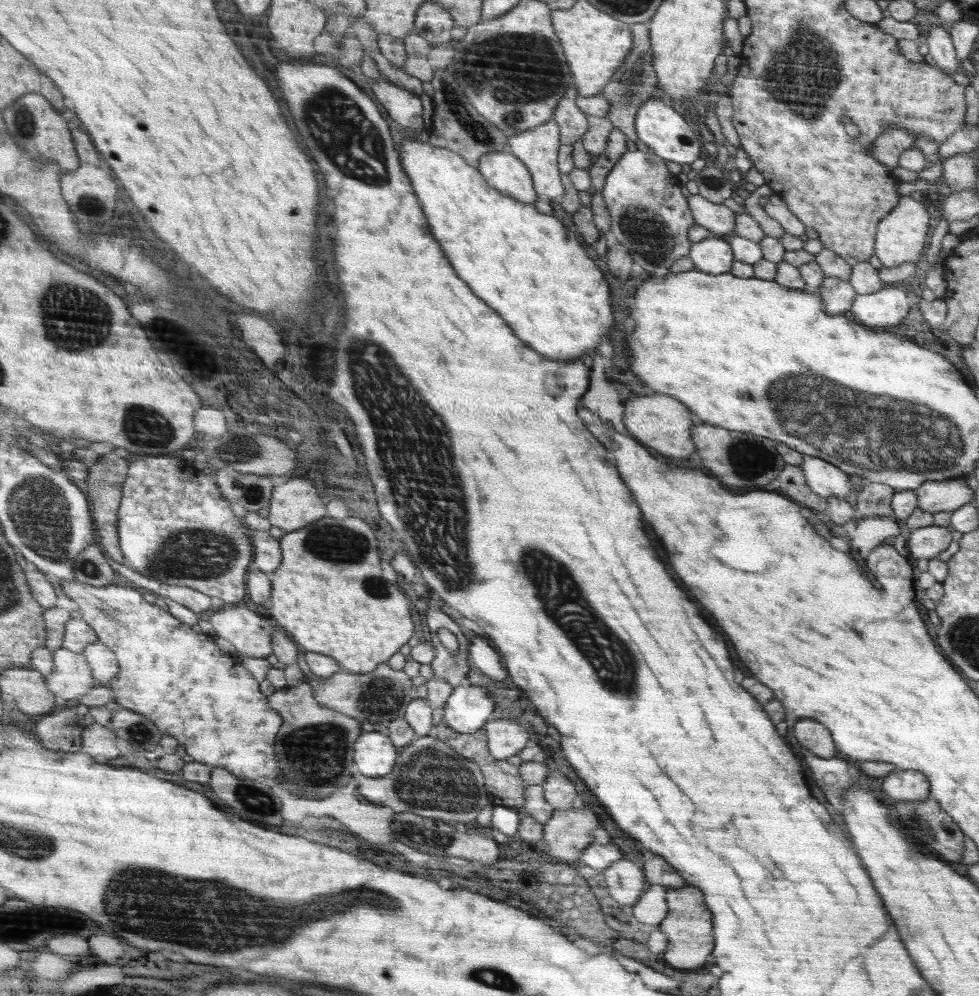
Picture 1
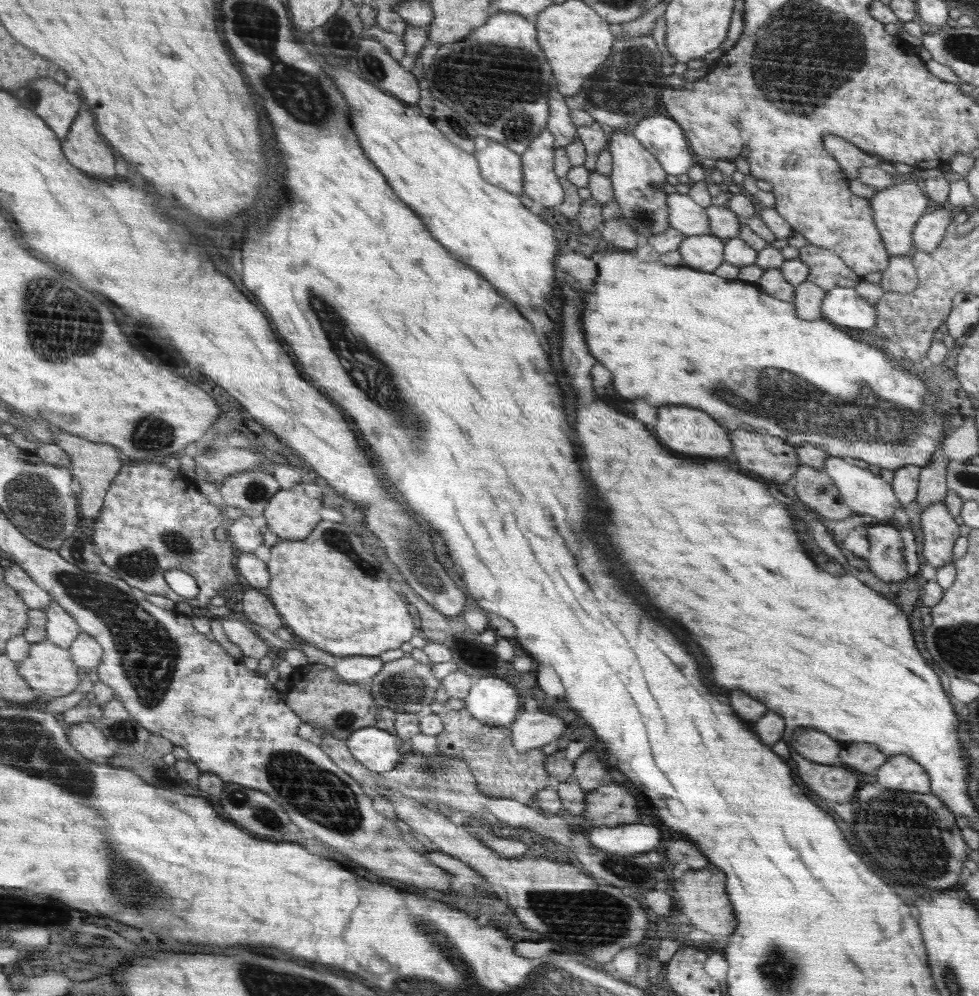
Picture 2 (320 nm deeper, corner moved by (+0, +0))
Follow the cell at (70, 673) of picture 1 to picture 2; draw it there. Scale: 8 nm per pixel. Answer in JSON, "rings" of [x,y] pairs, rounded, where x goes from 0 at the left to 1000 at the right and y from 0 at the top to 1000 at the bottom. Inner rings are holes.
{"rings":[[[51,642],[35,646],[31,659],[19,666],[19,669],[21,670],[19,676],[31,686],[31,689],[59,702],[74,697],[85,682],[82,678],[83,669],[76,663],[73,652],[63,651]]]}

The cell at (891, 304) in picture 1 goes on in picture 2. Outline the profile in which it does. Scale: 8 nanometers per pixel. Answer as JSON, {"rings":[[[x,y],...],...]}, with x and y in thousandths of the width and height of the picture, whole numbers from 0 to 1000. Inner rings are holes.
{"rings":[[[859,287],[847,291],[839,305],[842,320],[866,329],[895,327],[896,310],[892,304],[872,293],[873,288]]]}

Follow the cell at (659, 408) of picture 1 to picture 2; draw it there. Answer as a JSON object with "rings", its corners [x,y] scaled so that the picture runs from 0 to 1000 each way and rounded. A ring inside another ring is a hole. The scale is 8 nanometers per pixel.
{"rings":[[[678,408],[672,410],[672,424],[670,436],[680,444],[680,448],[701,454],[701,456],[715,456],[715,458],[744,458],[749,454],[749,446],[745,440],[746,433],[729,424],[721,414],[709,412],[703,408]]]}

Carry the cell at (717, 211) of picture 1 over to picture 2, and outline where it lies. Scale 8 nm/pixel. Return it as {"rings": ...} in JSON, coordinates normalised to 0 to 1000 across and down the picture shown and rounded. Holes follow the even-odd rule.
{"rings":[[[684,194],[683,227],[701,238],[724,235],[723,210],[701,195]]]}

